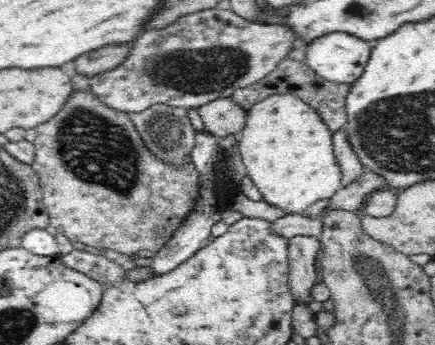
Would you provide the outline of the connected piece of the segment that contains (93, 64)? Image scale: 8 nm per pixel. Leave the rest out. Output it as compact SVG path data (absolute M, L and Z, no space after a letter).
M131 44L107 46L101 50L87 52L85 56L79 56L77 60L71 62L69 71L82 74L88 79L99 76L99 73L110 71L123 63L130 54L129 50L131 50Z

